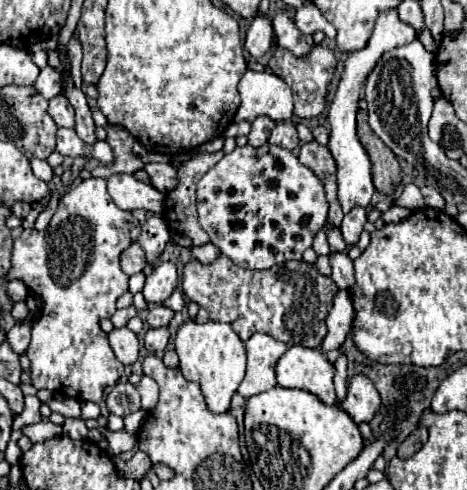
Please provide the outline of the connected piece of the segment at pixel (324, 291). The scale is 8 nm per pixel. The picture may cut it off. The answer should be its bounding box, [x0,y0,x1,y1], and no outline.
[182,256,338,348]

